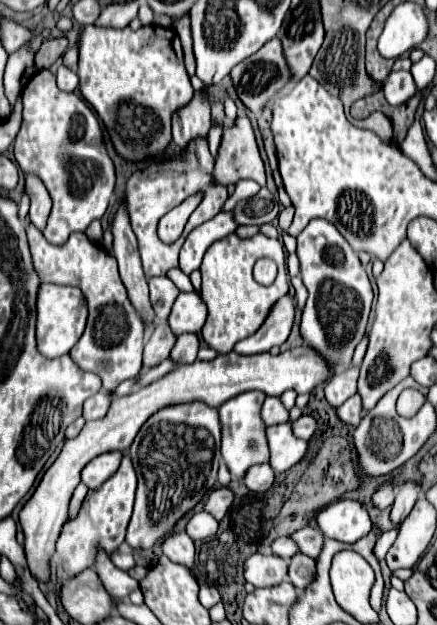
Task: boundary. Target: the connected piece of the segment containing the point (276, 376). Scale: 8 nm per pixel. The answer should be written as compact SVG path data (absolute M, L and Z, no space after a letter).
M296 347L290 351L284 351L280 355L270 353L258 353L258 355L238 355L236 351L230 351L226 355L218 355L212 361L194 361L192 365L180 365L162 379L140 387L124 397L116 397L110 405L110 411L106 417L88 421L78 437L66 439L58 459L50 465L50 469L44 473L42 481L38 483L34 495L28 499L28 503L20 511L20 525L24 531L24 555L26 555L26 567L30 575L38 583L50 581L50 561L54 555L54 543L60 535L62 523L68 519L68 505L72 499L74 489L80 483L80 471L98 455L108 451L126 451L142 423L158 409L174 403L184 401L204 401L210 407L220 407L224 401L244 393L258 389L266 395L282 395L288 389L294 389L296 393L308 393L312 391L320 381L324 381L330 375L328 365L324 359L314 353L310 347Z

